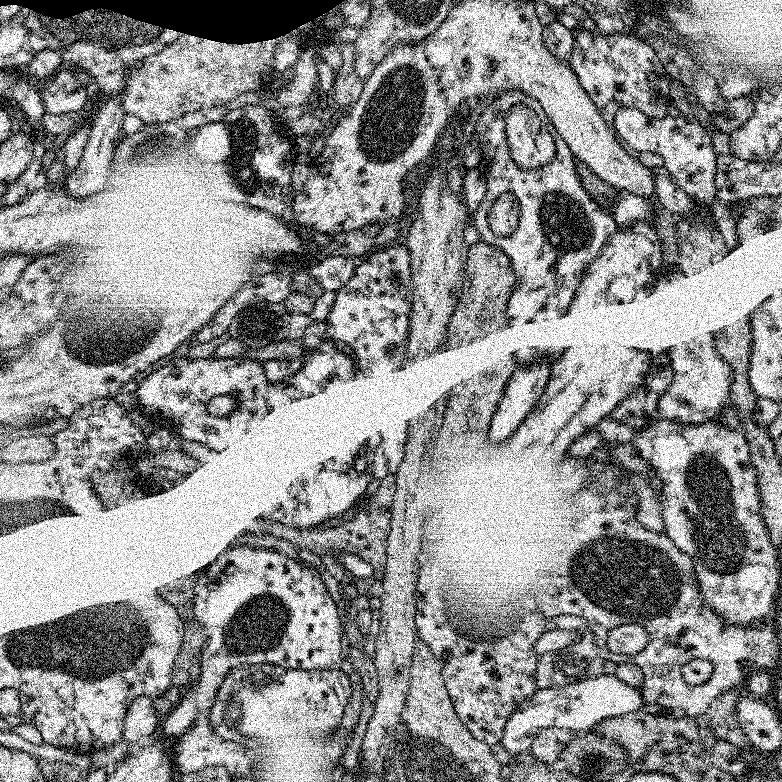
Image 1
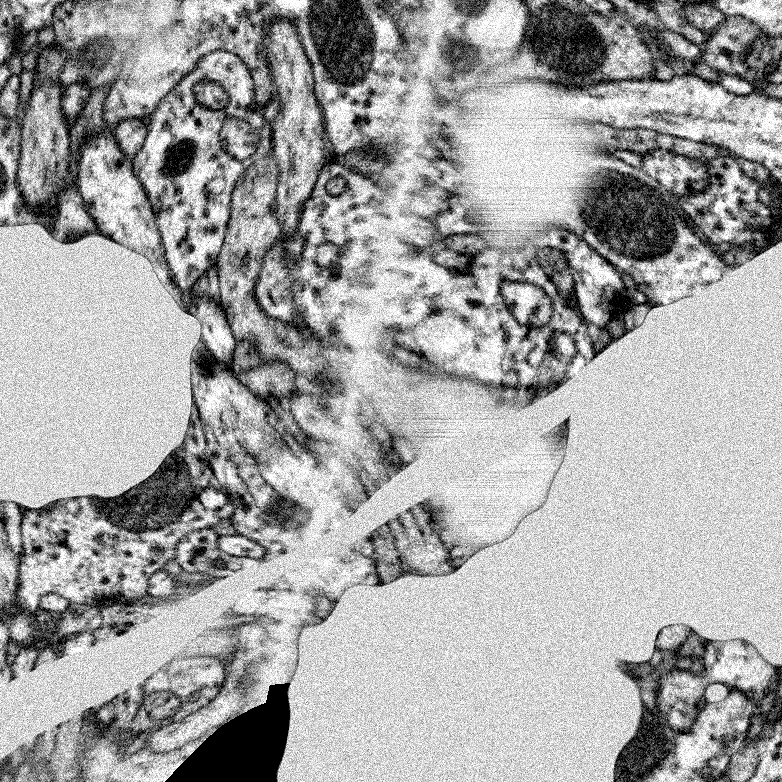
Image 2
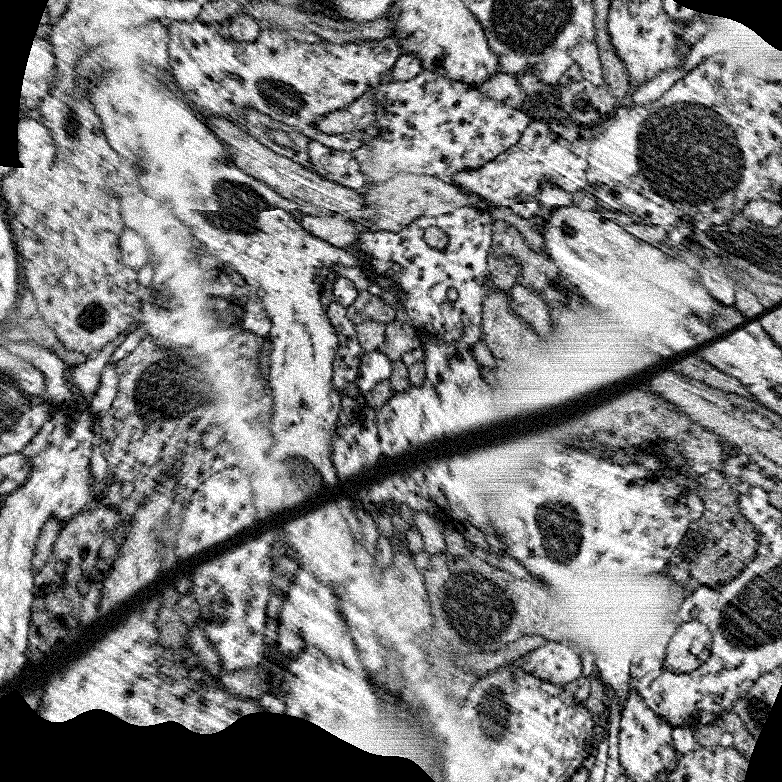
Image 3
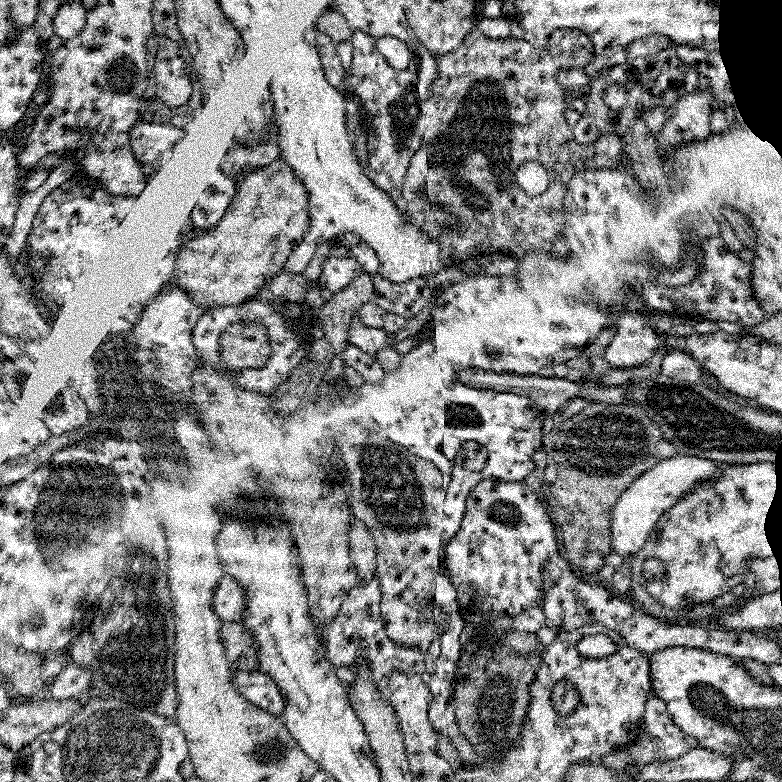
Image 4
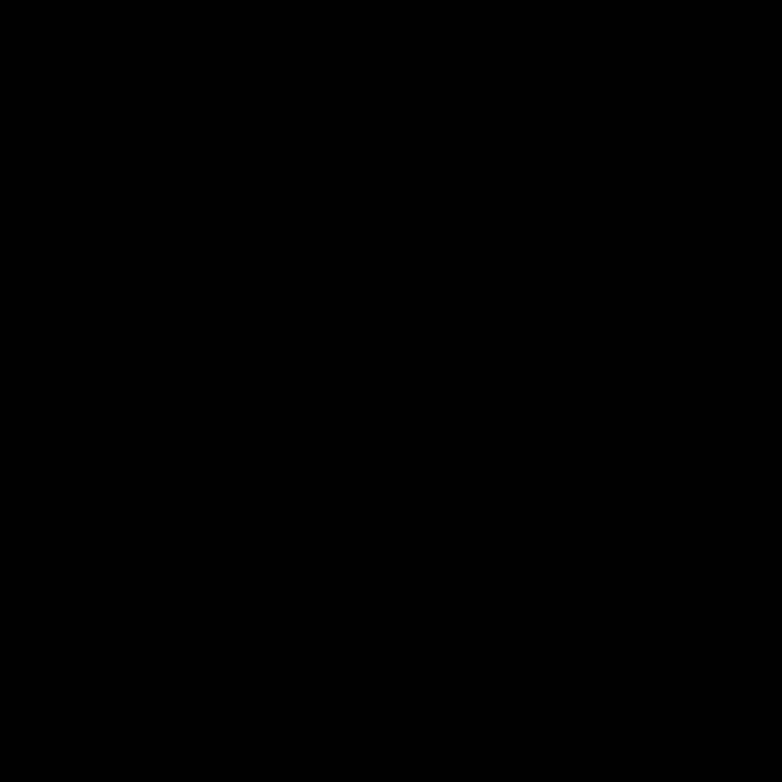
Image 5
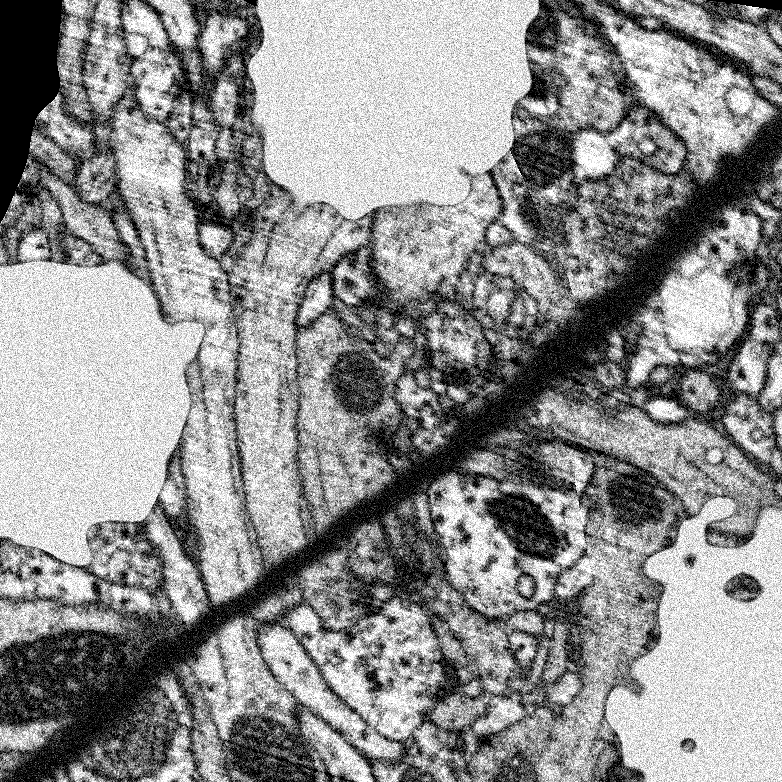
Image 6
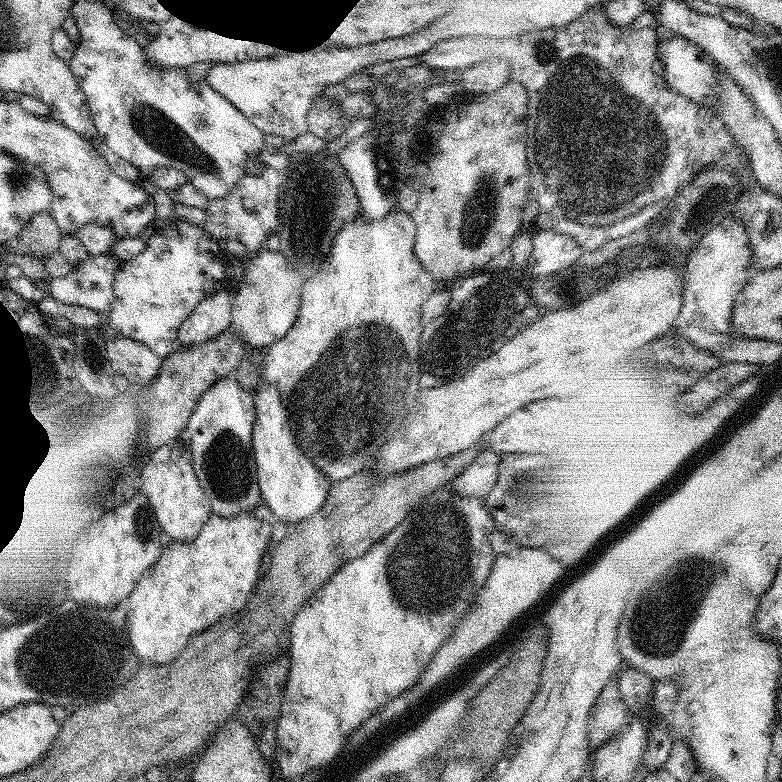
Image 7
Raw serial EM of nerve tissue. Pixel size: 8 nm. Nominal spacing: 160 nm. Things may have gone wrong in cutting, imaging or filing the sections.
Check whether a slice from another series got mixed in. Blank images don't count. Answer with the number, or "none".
7

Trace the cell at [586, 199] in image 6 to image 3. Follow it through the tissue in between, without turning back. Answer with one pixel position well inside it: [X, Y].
[164, 408]

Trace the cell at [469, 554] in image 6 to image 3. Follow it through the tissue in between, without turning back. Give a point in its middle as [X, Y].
[442, 294]

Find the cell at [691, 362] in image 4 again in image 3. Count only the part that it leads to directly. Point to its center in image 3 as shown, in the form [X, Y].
[353, 603]

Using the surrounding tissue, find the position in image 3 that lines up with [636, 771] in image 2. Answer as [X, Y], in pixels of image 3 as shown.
[766, 644]

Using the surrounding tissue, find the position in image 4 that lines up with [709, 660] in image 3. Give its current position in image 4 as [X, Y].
[579, 724]

